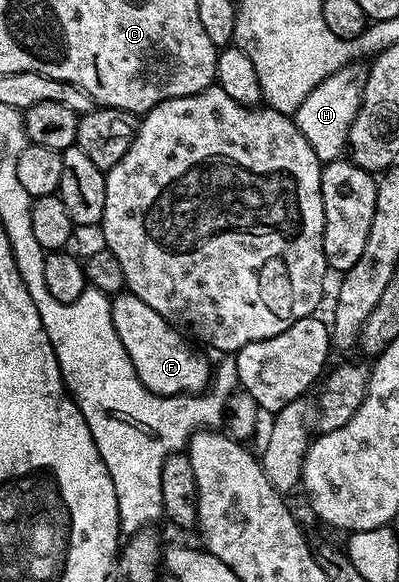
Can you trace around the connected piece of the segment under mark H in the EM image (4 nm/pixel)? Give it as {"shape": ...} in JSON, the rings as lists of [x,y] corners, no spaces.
{"shape":[[[363,65],[344,66],[340,71],[322,80],[296,110],[294,115],[296,127],[300,129],[302,136],[306,136],[306,144],[314,148],[314,156],[318,156],[321,164],[337,161],[345,153],[348,133],[354,124],[354,116],[358,116],[360,97],[366,79],[368,72]]]}

